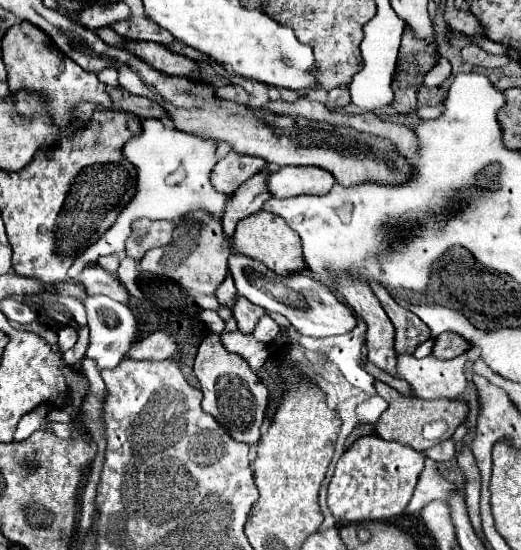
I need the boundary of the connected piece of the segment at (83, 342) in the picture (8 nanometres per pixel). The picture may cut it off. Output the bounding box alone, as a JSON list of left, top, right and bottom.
[62,321,88,365]

